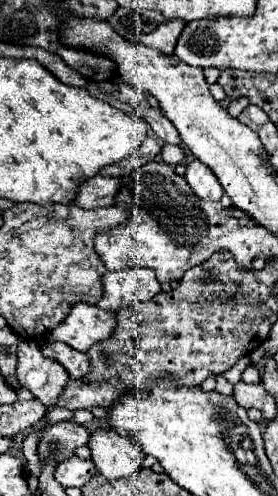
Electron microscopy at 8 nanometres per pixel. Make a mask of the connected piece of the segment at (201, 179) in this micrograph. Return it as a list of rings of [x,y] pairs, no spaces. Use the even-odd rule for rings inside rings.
[[[192,160],[188,164],[184,178],[190,184],[192,192],[196,192],[196,196],[204,200],[214,200],[214,202],[222,198],[222,184],[218,184],[218,178],[214,176],[214,172],[200,160]]]

